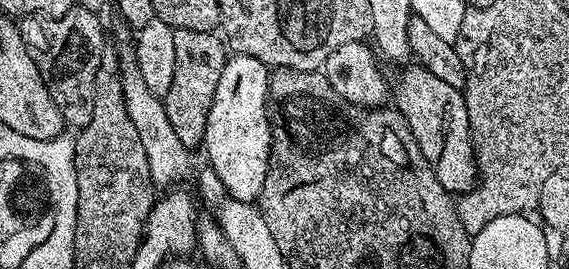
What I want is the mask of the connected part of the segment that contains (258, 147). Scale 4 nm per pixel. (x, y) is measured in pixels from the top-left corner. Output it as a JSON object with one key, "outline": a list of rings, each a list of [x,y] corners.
{"outline":[[[240,52],[228,55],[225,70],[221,70],[221,82],[217,82],[217,94],[213,94],[213,106],[205,126],[202,147],[207,148],[206,163],[225,182],[225,190],[238,200],[258,201],[265,186],[267,168],[271,164],[271,121],[267,118],[268,65],[257,58]]]}

